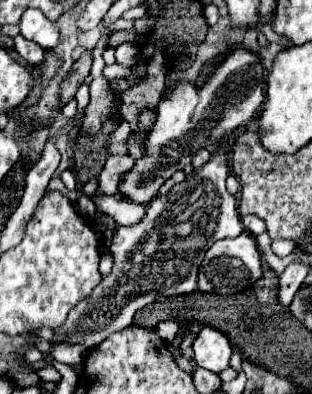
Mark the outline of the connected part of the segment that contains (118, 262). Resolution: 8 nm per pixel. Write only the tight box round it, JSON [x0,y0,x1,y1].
[44,138,242,366]

